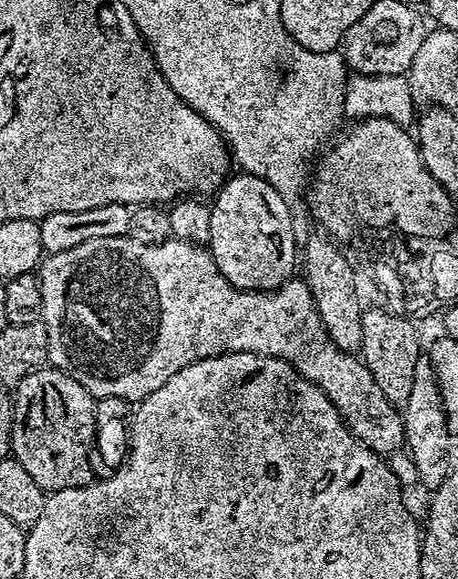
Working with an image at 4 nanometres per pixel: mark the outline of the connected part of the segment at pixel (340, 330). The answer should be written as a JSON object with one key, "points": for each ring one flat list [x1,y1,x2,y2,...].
{"points":[[316,231,303,241,303,280,313,296,313,305,325,328,325,334,335,343,341,353,360,354,363,343,363,297,358,291,359,280,355,271,348,266,344,254,334,238]]}

